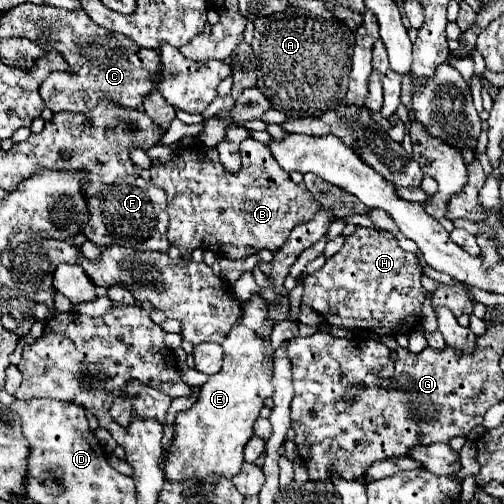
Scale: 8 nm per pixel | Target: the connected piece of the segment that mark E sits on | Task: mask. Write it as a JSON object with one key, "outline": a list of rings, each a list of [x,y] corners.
{"outline":[[[255,294],[249,298],[249,302],[243,308],[243,316],[237,320],[237,324],[231,328],[225,342],[221,344],[225,350],[221,372],[209,376],[209,380],[199,388],[199,398],[195,400],[195,404],[189,410],[177,414],[175,434],[169,442],[169,448],[165,450],[163,474],[165,474],[165,480],[169,482],[195,480],[197,484],[189,486],[185,496],[213,488],[217,480],[221,480],[221,476],[233,478],[237,472],[241,472],[243,448],[247,440],[253,436],[253,424],[259,418],[259,410],[263,408],[265,398],[273,396],[273,384],[271,384],[273,348],[269,346],[269,336],[271,336],[271,324],[267,320],[267,302],[259,294]]]}

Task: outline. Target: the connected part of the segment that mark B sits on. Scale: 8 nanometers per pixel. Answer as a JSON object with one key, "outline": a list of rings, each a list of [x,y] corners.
{"outline":[[[247,138],[241,144],[241,170],[231,174],[223,168],[219,162],[215,148],[205,148],[203,144],[179,148],[169,162],[163,162],[161,166],[151,166],[151,182],[165,190],[167,194],[167,214],[169,214],[169,244],[181,250],[181,260],[189,262],[191,252],[195,248],[211,250],[217,256],[225,256],[231,260],[247,258],[263,248],[277,250],[285,244],[291,230],[297,224],[309,222],[317,210],[321,210],[321,204],[313,198],[313,194],[305,188],[303,174],[299,172],[285,172],[277,160],[273,160],[273,154],[269,152],[269,146],[263,142],[257,142],[255,138]]]}

